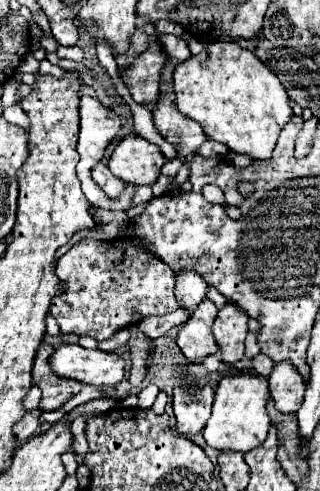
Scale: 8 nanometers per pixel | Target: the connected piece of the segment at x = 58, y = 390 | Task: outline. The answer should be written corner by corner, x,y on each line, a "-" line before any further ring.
44,338
36,350
34,368
32,368
32,382
42,390
42,398
40,398
42,412
52,412
62,408
82,388
80,382
70,378
60,378
58,374
52,372
48,364
48,358
52,356
52,352
54,352
54,346
50,346

